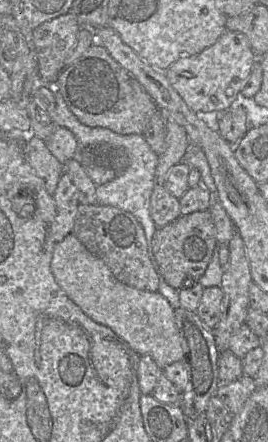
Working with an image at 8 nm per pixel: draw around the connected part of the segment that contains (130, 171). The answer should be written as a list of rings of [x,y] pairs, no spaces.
[[[56,87],[54,89],[55,109],[52,114],[52,121],[56,126],[64,127],[70,130],[76,137],[80,147],[94,147],[100,144],[106,144],[115,148],[122,148],[128,157],[128,166],[117,174],[116,178],[110,182],[96,186],[97,205],[107,205],[119,208],[131,213],[141,224],[146,238],[147,256],[157,274],[159,280],[158,292],[167,299],[173,309],[180,307],[179,290],[170,287],[164,280],[159,266],[152,252],[152,236],[157,227],[152,221],[149,212],[150,197],[156,184],[155,171],[158,163],[158,155],[151,149],[145,138],[141,134],[121,135],[109,129],[101,127],[89,127],[82,124],[68,108],[63,96]]]

